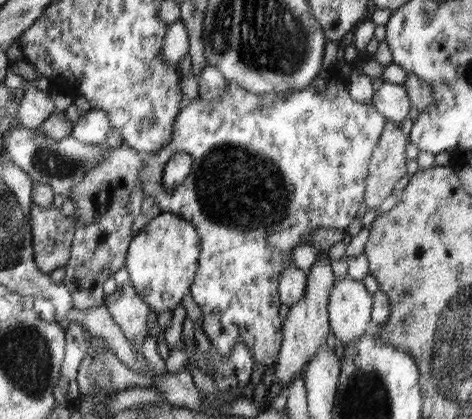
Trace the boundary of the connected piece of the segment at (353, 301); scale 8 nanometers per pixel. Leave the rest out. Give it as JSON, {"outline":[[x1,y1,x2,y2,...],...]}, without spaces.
{"outline":[[342,277,331,291,331,325,335,338,343,346,374,328,371,320,374,299,361,280]]}

